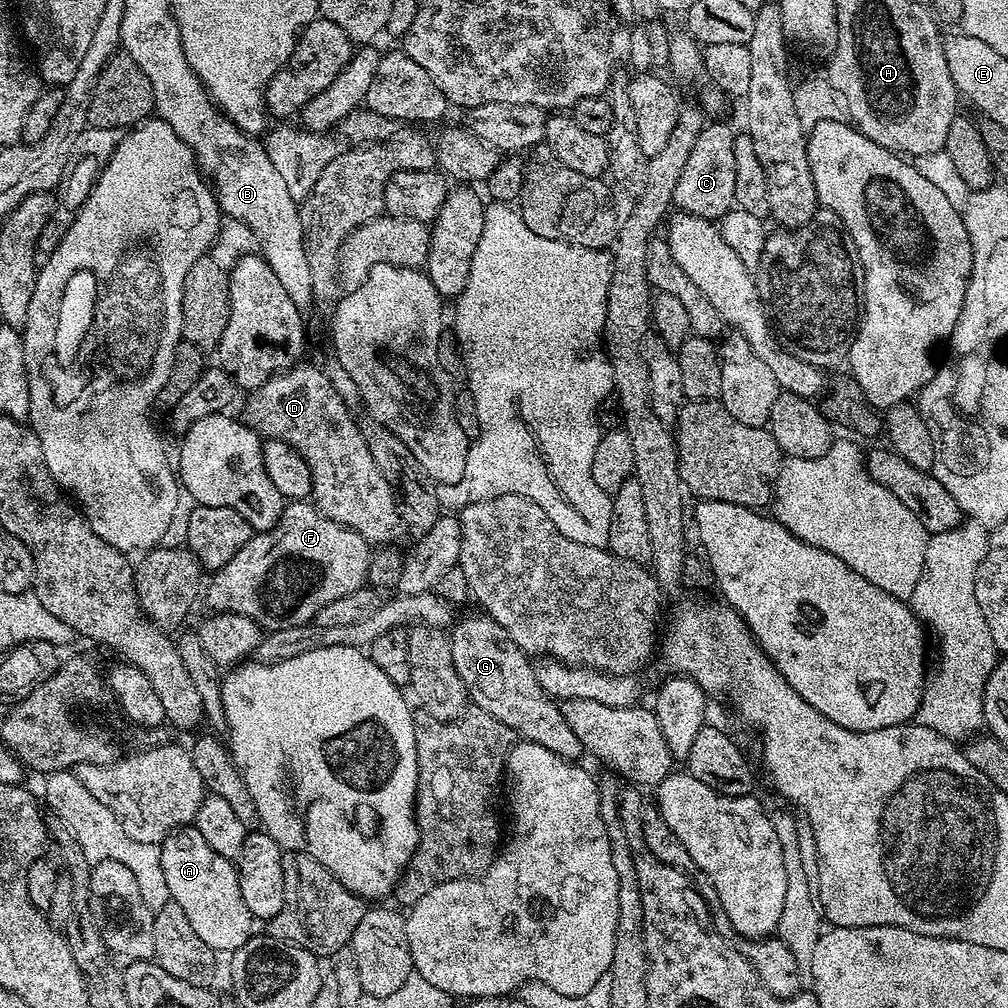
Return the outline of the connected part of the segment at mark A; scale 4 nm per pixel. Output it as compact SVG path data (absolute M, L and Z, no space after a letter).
M194 826L176 829L160 848L171 903L182 906L198 938L217 954L231 954L242 947L254 934L254 917L246 910L246 902L242 902L235 863L216 853Z

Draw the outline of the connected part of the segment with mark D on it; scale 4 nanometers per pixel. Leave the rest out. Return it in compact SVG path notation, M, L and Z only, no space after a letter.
M301 362L286 372L276 373L247 396L242 413L244 423L261 437L294 446L306 458L312 479L310 500L318 511L354 530L370 546L392 546L400 535L405 535L396 494L376 468L358 420L335 392L323 367Z

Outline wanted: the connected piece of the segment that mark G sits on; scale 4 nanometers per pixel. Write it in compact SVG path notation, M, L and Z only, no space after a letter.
M479 615L459 619L449 637L454 666L473 707L502 722L521 739L543 746L564 760L579 761L584 751L578 736L566 722L560 704L537 682L535 667L528 654L490 616Z

